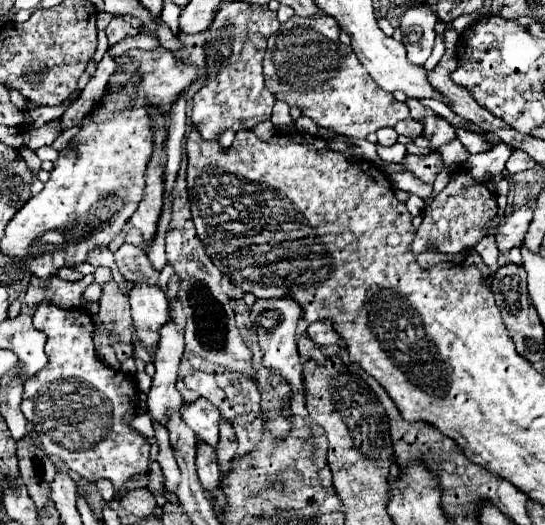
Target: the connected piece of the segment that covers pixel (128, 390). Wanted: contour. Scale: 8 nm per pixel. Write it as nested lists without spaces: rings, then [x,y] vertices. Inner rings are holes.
[[[43,301],[33,313],[35,329],[47,335],[45,353],[49,363],[33,377],[25,381],[21,411],[33,423],[43,451],[61,459],[71,471],[79,473],[87,481],[109,479],[119,491],[133,475],[149,469],[149,441],[131,427],[131,421],[137,413],[137,383],[123,371],[115,371],[105,365],[93,347],[93,317],[85,309],[61,309]]]

